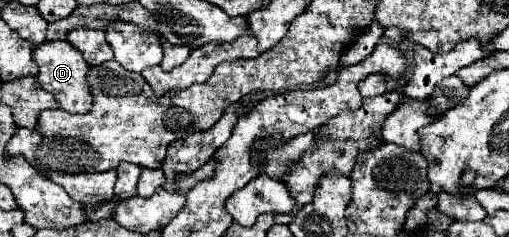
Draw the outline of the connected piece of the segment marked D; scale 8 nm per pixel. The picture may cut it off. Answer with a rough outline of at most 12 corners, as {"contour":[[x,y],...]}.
{"contour":[[67,41],[33,47],[37,83],[69,113],[87,113],[89,63]]}

